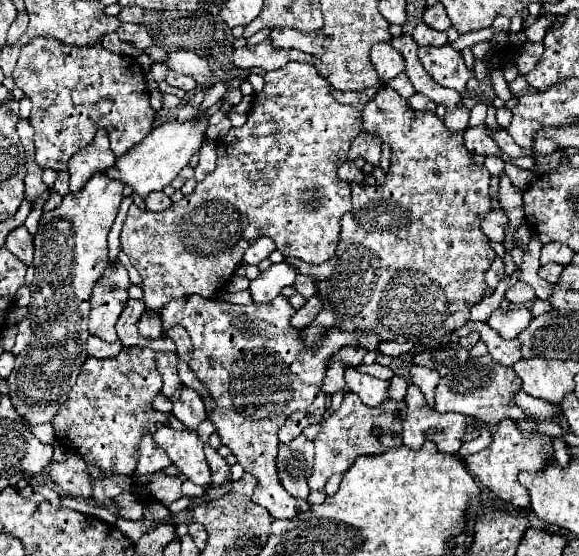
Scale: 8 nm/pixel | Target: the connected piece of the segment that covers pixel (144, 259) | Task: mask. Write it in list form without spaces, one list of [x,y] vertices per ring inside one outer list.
[[[291,62],[267,72],[265,88],[255,94],[247,122],[217,140],[219,158],[213,174],[197,182],[189,196],[163,212],[149,212],[131,204],[121,232],[121,248],[143,278],[145,306],[159,312],[175,298],[193,294],[213,298],[233,278],[245,250],[259,236],[269,236],[283,256],[293,256],[307,264],[327,262],[339,242],[341,216],[351,208],[351,190],[349,184],[339,180],[337,164],[347,158],[351,140],[363,128],[361,124],[361,110],[337,102],[331,96],[331,84],[317,74],[315,66]]]

